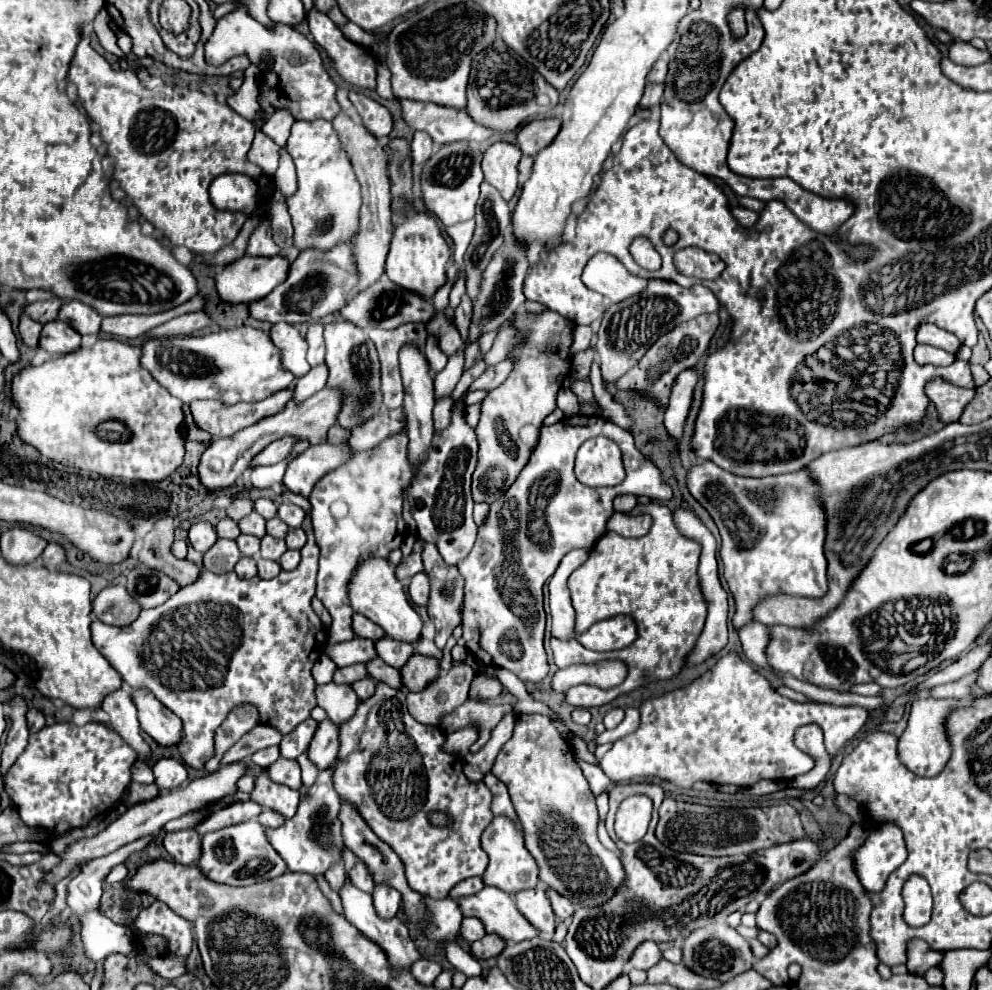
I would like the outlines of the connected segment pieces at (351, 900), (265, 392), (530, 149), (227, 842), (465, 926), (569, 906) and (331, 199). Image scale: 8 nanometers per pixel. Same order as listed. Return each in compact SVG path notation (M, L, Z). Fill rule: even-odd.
M343 885L341 889L341 901L343 901L343 909L345 909L345 919L357 927L369 941L373 941L375 945L379 945L383 949L383 953L387 955L387 961L389 965L395 969L395 971L405 971L407 967L411 967L415 961L423 959L423 955L417 951L413 939L409 937L409 929L407 925L397 917L397 919L391 919L391 921L383 921L377 917L375 913L375 907L373 907L373 899L371 895L365 895L363 891L359 891L357 887L351 887L351 885Z
M253 327L223 329L203 337L167 337L149 339L143 345L141 365L183 403L197 399L215 399L223 405L239 401L257 403L269 395L287 389L295 375L281 363L281 349L277 349L269 333Z
M557 117L529 121L519 129L515 143L523 155L537 155L555 139L555 135L559 133L559 127L561 127L561 121Z
M245 821L237 827L225 827L221 831L203 835L203 853L199 859L199 867L209 879L227 885L255 885L261 881L275 879L287 871L285 861L273 851L265 829L257 821Z
M463 917L459 935L461 935L467 943L473 943L473 941L477 941L477 939L481 939L481 937L485 935L485 927L483 927L483 923L481 923L477 917Z
M549 891L549 899L551 899L551 905L553 905L553 911L559 919L571 919L573 913L575 913L575 907L573 903L569 903L569 899L565 899L563 895L559 895L557 891Z
M325 119L295 121L287 139L287 151L297 167L297 193L287 199L293 219L293 247L329 251L339 243L351 241L359 231L361 187L343 151L333 125Z

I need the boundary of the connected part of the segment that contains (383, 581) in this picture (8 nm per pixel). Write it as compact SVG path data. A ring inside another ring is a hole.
M377 557L365 559L349 583L349 599L351 599L353 611L363 613L367 619L377 623L387 633L387 637L391 637L395 641L411 643L411 645L419 643L423 621L417 615L417 611L413 609L413 605L409 603L409 599L403 591L403 585L395 579L395 571L389 561L377 559Z

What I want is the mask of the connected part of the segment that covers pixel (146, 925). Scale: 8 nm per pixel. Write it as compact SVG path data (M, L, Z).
M155 901L147 909L139 913L139 917L133 921L133 933L157 933L167 937L169 941L169 953L187 957L193 945L193 929L191 923L183 917L175 915L165 903Z

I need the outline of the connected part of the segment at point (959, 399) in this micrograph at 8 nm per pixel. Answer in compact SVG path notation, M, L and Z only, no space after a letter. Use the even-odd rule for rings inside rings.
M937 377L925 385L925 393L937 405L941 421L953 423L959 419L963 407L973 399L975 389L961 389Z

